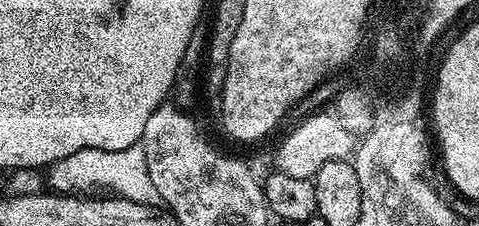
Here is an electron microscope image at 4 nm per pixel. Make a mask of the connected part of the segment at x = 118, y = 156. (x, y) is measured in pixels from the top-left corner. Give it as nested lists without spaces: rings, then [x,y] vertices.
[[[141,143],[126,146],[126,150],[78,150],[75,154],[70,154],[70,158],[49,164],[46,175],[49,184],[47,187],[56,194],[111,194],[146,206],[161,203],[158,189],[150,179],[144,145]]]

